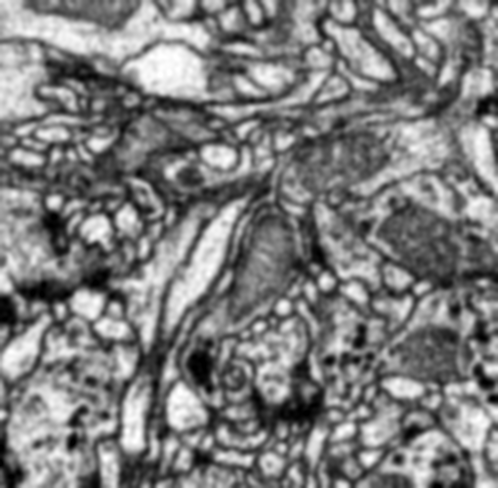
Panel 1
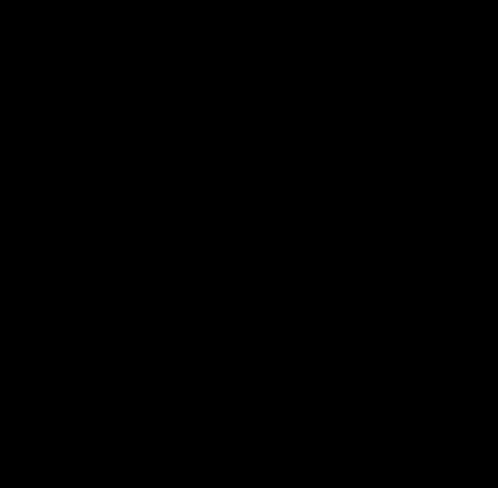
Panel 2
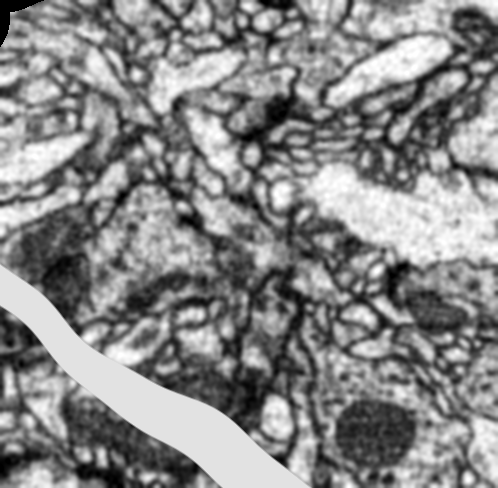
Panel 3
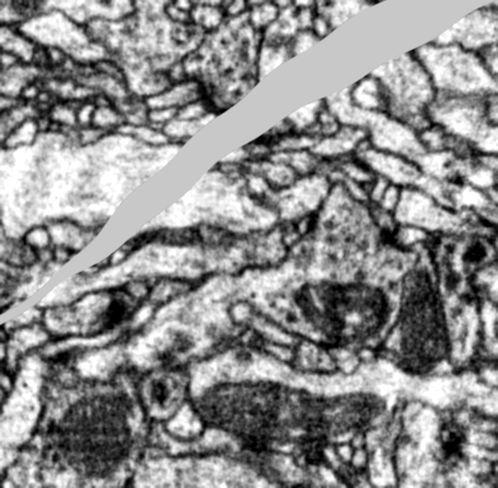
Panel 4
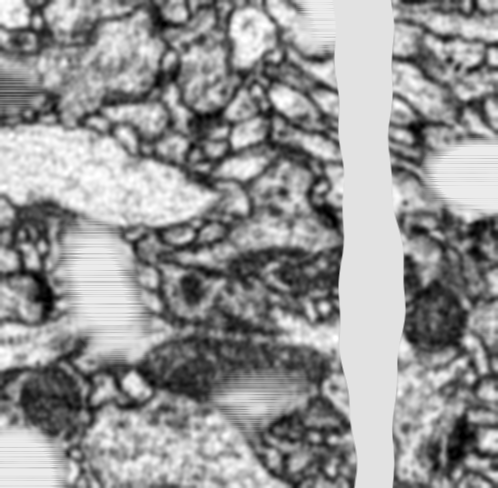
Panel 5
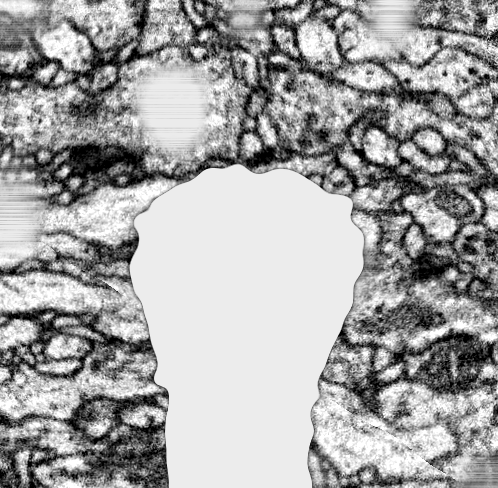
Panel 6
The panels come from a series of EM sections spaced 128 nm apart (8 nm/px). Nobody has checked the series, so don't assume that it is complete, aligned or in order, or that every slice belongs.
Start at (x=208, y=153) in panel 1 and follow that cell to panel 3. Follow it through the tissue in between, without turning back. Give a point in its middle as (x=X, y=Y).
(x=443, y=218)

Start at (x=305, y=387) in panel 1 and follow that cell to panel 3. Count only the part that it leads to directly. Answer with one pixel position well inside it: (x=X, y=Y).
(x=204, y=340)

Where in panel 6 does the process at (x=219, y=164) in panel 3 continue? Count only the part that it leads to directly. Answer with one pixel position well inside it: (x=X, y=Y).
(x=317, y=41)

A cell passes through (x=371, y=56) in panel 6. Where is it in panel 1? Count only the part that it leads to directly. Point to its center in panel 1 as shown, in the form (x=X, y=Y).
(x=414, y=220)

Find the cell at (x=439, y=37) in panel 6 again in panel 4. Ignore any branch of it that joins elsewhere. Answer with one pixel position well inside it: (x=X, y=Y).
(x=452, y=69)

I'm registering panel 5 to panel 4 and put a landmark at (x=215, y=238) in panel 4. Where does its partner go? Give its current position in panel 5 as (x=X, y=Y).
(x=124, y=224)

